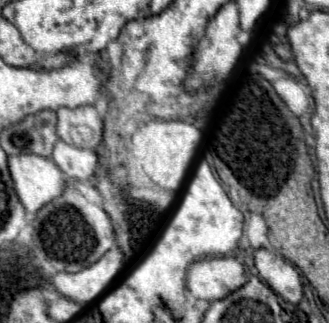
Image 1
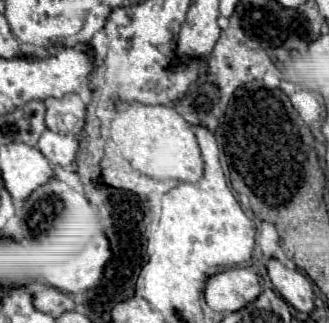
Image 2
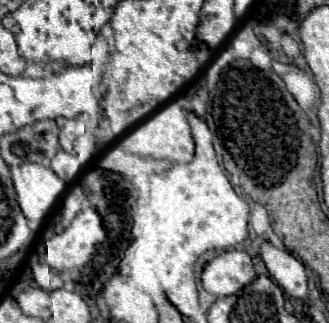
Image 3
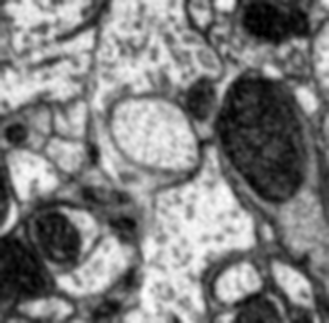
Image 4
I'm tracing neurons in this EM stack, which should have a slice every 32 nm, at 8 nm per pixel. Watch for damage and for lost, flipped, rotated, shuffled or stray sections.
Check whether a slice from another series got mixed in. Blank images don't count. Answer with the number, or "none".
none

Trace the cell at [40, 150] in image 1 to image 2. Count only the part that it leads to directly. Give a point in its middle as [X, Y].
[25, 125]

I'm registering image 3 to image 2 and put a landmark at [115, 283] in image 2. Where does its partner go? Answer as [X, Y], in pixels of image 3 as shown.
[103, 261]

